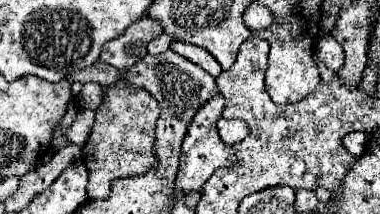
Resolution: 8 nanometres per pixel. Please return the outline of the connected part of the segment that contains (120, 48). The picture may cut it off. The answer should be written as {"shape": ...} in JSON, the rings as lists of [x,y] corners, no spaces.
{"shape":[[[142,16],[138,22],[130,24],[120,38],[114,38],[102,46],[100,60],[124,72],[146,54],[148,42],[162,34],[164,30],[160,22],[150,16]]]}

